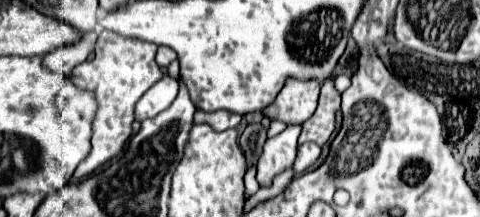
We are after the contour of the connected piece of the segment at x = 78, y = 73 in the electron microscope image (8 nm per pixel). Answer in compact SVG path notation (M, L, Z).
M102 30L94 48L94 58L84 60L70 72L70 80L84 90L96 92L98 112L94 118L94 136L92 136L92 152L90 156L76 168L70 182L80 182L94 174L100 166L110 162L118 156L128 140L132 138L132 120L134 120L134 106L142 98L142 94L152 88L160 78L162 70L156 64L156 48L150 42L142 42L140 38L130 38L122 34L114 34Z

